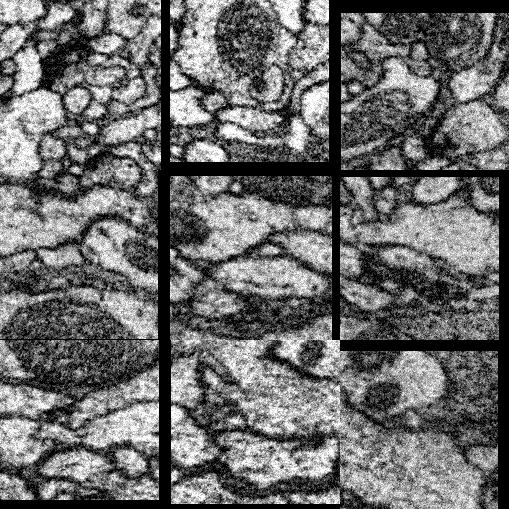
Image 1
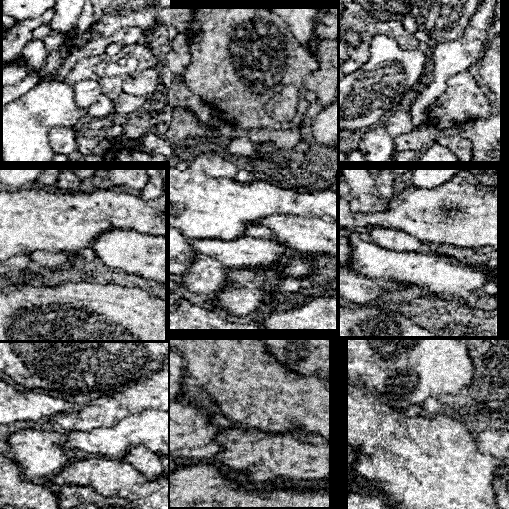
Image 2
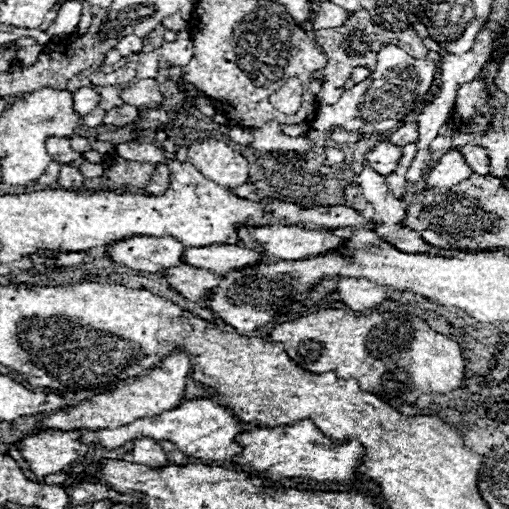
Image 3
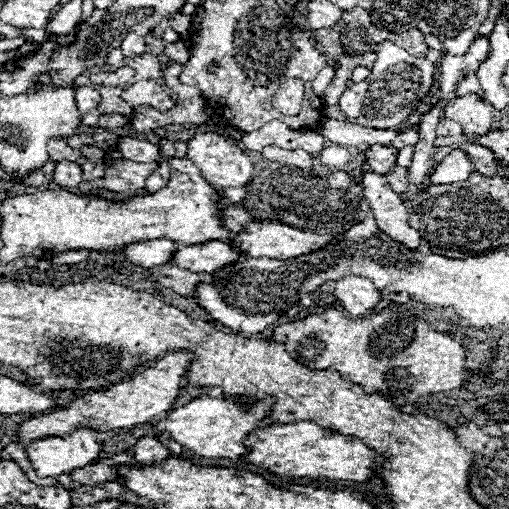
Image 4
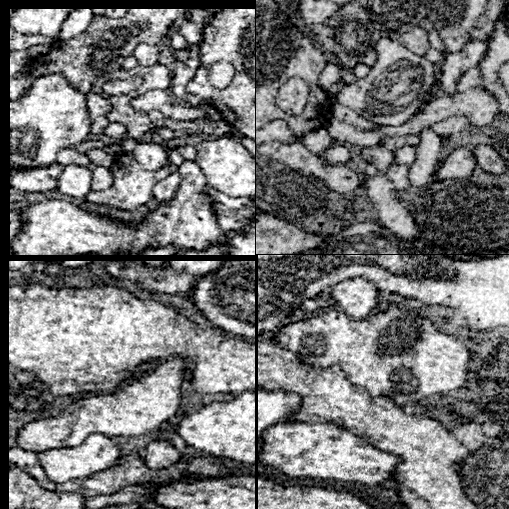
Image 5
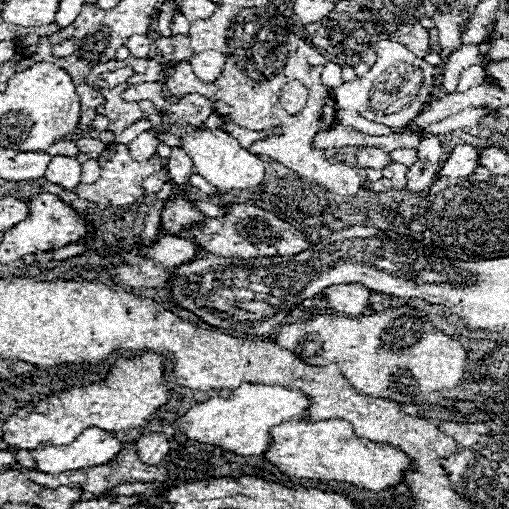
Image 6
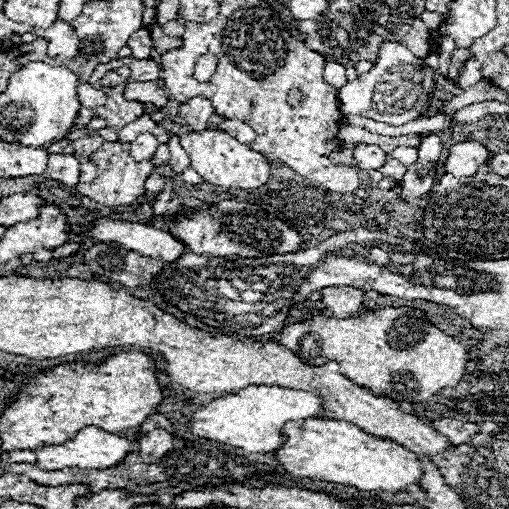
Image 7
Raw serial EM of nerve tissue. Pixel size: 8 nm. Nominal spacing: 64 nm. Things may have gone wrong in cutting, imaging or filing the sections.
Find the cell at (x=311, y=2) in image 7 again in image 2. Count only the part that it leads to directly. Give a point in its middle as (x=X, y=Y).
(x=328, y=27)

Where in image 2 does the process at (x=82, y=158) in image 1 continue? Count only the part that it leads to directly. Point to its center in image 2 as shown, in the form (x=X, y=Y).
(x=86, y=147)

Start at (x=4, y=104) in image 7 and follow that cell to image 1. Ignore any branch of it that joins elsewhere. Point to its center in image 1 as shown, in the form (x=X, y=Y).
(x=13, y=129)

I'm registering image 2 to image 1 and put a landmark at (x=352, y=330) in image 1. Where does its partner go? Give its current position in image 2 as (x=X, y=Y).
(x=348, y=319)

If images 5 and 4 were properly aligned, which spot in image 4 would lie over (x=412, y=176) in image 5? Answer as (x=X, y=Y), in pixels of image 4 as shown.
(x=411, y=177)

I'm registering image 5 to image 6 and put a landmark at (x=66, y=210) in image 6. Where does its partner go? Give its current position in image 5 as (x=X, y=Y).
(x=76, y=218)

